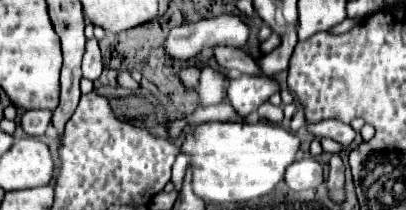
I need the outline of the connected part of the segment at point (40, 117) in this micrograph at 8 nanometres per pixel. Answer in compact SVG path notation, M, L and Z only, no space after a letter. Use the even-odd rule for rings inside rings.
M26 110L20 118L20 126L28 136L42 136L50 126L50 110Z

